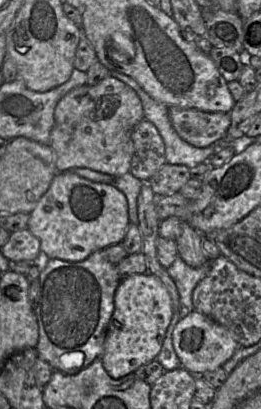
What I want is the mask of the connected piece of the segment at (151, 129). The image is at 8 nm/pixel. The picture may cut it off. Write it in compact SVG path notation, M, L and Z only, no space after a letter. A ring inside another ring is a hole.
M145 119L133 129L132 141L130 173L142 182L148 182L167 164L164 141L154 124Z

